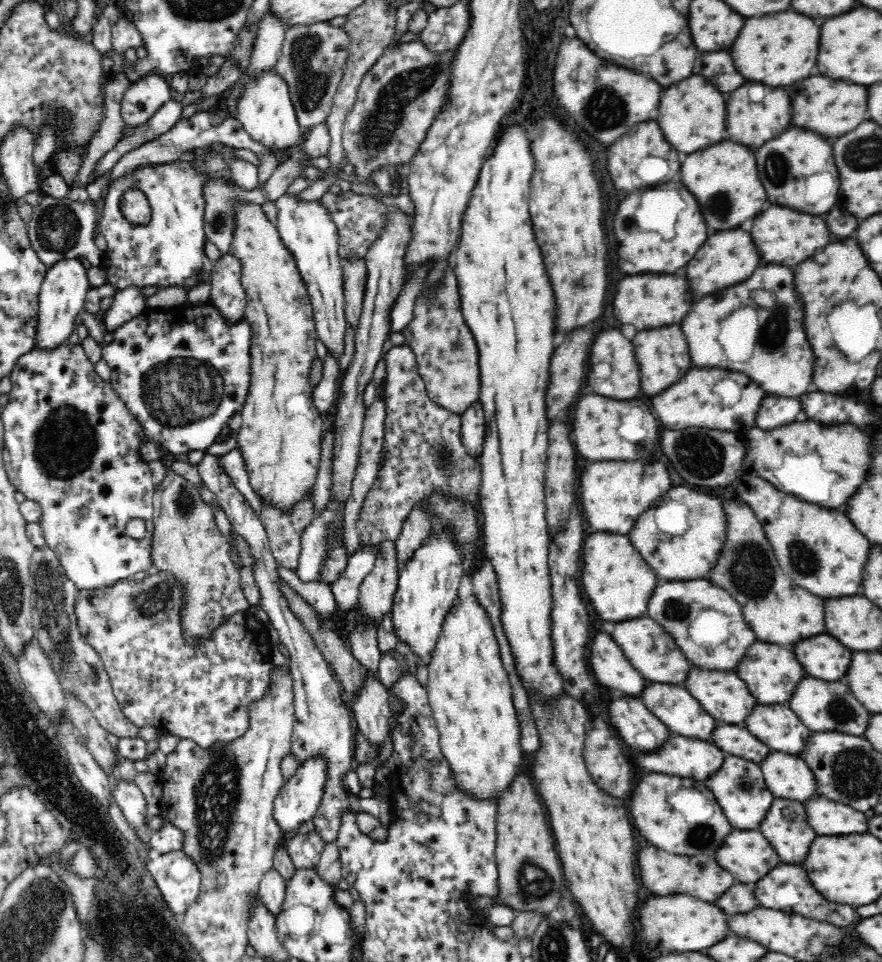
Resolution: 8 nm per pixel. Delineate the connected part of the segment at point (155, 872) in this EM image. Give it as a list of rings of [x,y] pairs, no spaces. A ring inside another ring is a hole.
[[[180,849],[155,854],[146,863],[168,907],[176,916],[183,915],[200,896],[202,873],[196,861]]]

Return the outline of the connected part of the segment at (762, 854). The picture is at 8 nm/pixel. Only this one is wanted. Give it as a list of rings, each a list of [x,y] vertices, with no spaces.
[[[736,830],[718,850],[718,862],[724,870],[732,872],[746,884],[762,880],[780,864],[780,858],[758,830]]]

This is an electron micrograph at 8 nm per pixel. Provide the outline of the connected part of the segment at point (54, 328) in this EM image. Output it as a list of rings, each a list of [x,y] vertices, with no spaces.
[[[76,257],[57,260],[47,267],[39,295],[41,324],[37,335],[39,342],[36,347],[45,349],[68,342],[69,336],[75,330],[74,316],[84,309],[85,298],[90,290],[88,270],[89,265]]]

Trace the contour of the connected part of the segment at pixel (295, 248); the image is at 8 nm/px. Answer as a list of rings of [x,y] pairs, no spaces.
[[[283,192],[274,201],[278,210],[277,229],[304,279],[313,307],[318,339],[322,340],[328,351],[332,351],[340,359],[344,351],[343,339],[348,323],[344,311],[343,268],[336,223],[319,199],[300,199],[298,194]]]

